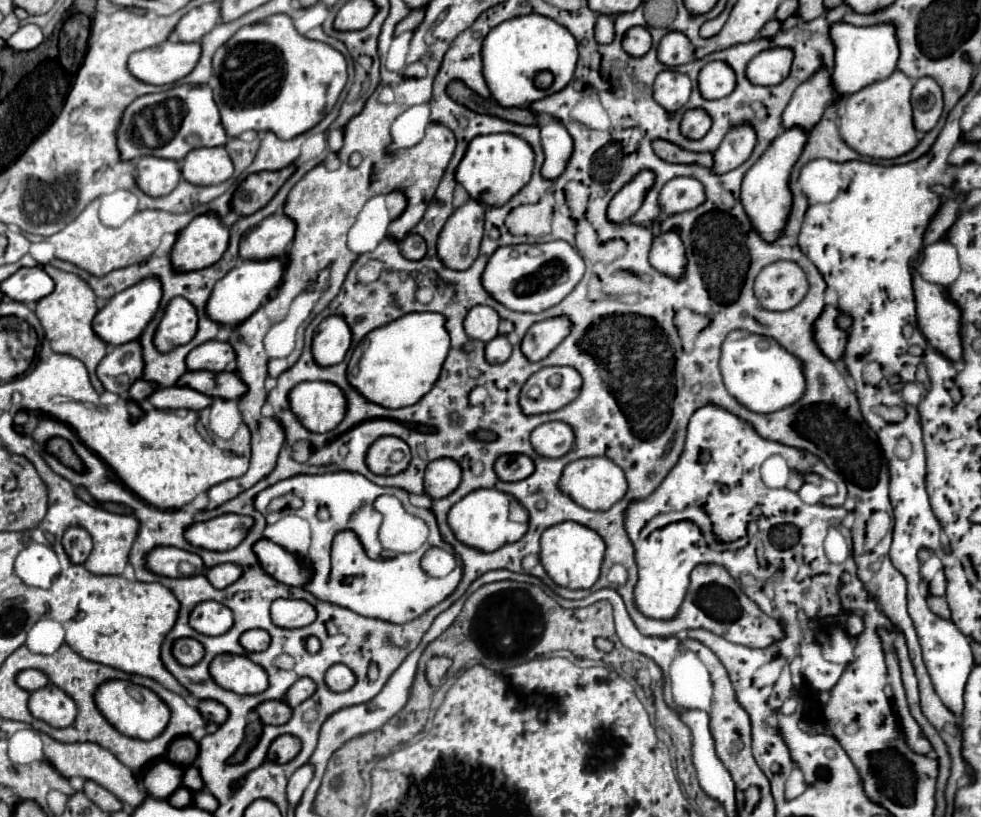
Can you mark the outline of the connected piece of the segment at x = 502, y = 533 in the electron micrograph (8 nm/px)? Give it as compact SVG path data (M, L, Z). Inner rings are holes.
M476 489L460 499L448 513L448 525L456 539L478 551L498 551L508 543L516 543L528 531L528 523L510 521L510 495L498 489Z

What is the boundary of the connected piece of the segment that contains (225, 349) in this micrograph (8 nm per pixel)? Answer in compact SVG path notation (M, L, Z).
M206 341L202 345L198 345L196 349L192 349L186 357L186 367L190 371L214 371L220 373L224 371L230 363L234 361L234 349L230 347L230 343L222 343L222 341Z

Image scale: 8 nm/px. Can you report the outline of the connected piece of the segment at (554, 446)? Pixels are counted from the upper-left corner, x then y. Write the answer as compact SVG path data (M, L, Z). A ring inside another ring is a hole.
M554 421L554 423L544 423L536 427L532 431L530 443L538 455L548 459L558 459L572 449L574 435L570 427L566 427L566 423Z

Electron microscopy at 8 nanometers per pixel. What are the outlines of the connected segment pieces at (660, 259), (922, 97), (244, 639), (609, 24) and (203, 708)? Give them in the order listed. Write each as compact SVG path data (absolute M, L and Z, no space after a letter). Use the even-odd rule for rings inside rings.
M674 231L662 233L654 239L654 245L650 249L650 265L670 277L682 275L682 267L686 265L686 257L684 257L682 241Z
M920 79L912 91L914 107L914 127L922 133L928 133L940 119L942 113L942 89L934 79Z
M250 629L250 631L242 633L240 645L248 653L252 653L252 651L264 651L270 645L270 635L264 629Z
M600 15L596 21L596 41L606 45L614 39L614 17Z
M204 699L198 703L198 711L200 715L206 719L206 721L212 721L212 723L224 723L226 717L228 717L228 711L226 707L222 707L222 703L218 701L210 701L210 699Z

